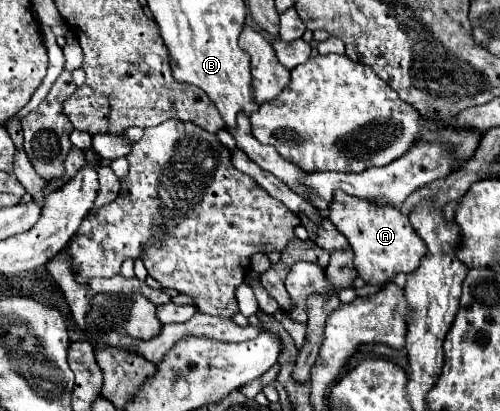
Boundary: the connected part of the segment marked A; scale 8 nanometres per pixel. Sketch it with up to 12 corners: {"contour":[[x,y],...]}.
{"contour":[[339,190],[329,220],[365,284],[415,272],[427,246],[409,218]]}

